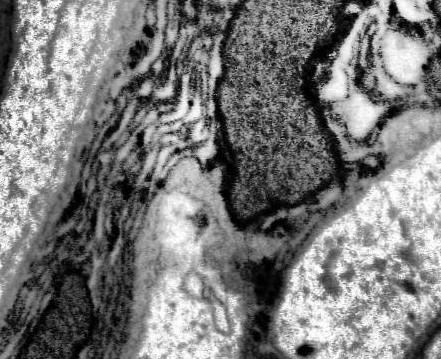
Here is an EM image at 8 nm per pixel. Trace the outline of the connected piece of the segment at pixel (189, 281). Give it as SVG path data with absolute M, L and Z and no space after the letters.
M194 272L186 276L184 286L186 286L186 290L188 290L192 296L200 296L200 294L202 294L202 280L200 280L200 276L194 274Z

